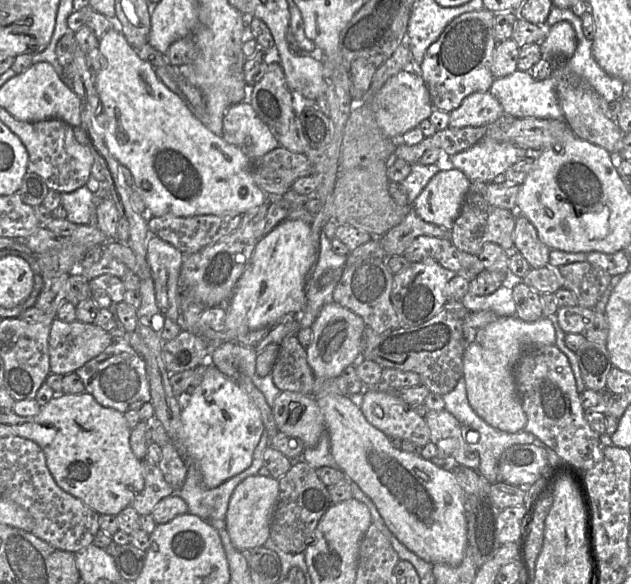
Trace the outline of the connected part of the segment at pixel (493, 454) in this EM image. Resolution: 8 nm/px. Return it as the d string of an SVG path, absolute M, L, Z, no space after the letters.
M463 377L458 381L456 387L451 392L443 395L442 397L445 402L444 409L451 413L460 423L461 433L465 443L471 449L474 449L479 453L480 464L478 472L491 484L500 482L498 473L499 459L509 447L518 444L536 444L545 446L543 443L540 443L540 441L532 433L525 430L508 433L486 423L470 406Z

